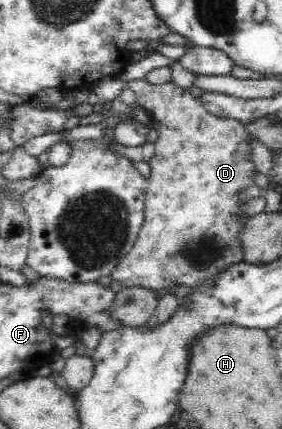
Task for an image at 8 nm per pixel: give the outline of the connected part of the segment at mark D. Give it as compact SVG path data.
M131 77L126 81L126 85L133 90L136 94L137 104L143 107L153 119L154 130L157 131L157 140L154 142L153 156L148 160L149 164L149 176L146 179L146 195L144 202L144 215L141 228L138 230L135 242L132 246L132 251L122 258L117 268L113 270L111 277L115 281L119 281L123 286L127 287L139 287L148 289L153 292L158 289L166 289L173 286L187 286L187 287L199 287L204 283L210 282L215 279L220 273L226 272L226 269L231 266L242 264L245 261L243 250L241 246L241 230L245 228L247 220L250 219L249 213L243 211L243 206L247 204L248 200L241 198L241 194L245 190L255 186L255 176L257 176L257 166L253 161L253 142L255 142L255 136L253 133L249 133L245 123L239 122L235 119L222 119L221 117L213 116L204 109L202 102L194 97L191 90L182 89L175 83L169 82L169 84L153 84L145 78Z

